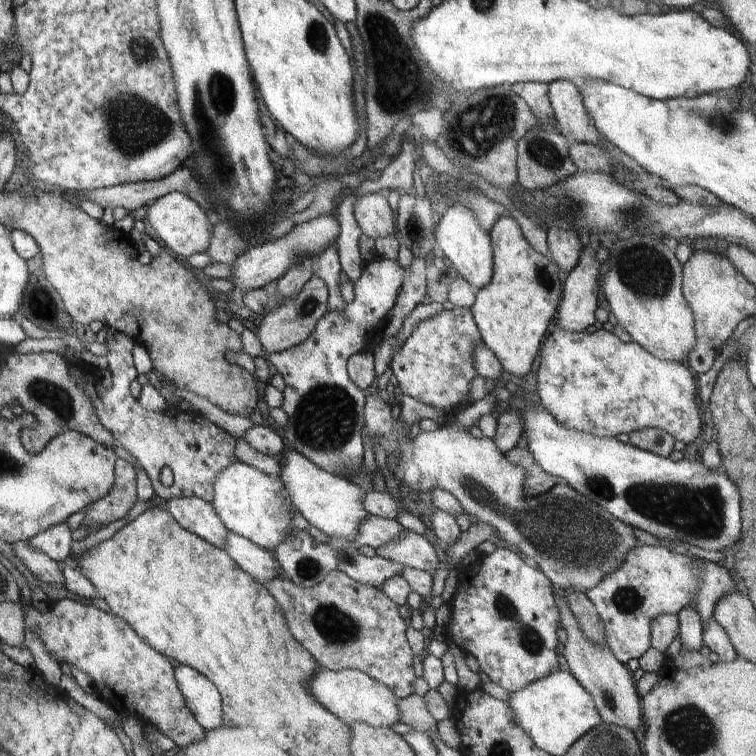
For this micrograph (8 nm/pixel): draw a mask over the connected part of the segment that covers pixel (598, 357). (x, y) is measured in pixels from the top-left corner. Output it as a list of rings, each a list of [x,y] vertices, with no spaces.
[[[599,326],[597,331],[592,334],[588,334],[586,331],[579,333],[573,333],[564,329],[557,329],[550,335],[543,339],[541,344],[542,353],[540,354],[540,366],[537,376],[537,392],[540,396],[541,404],[543,407],[554,416],[554,418],[568,429],[574,429],[583,433],[590,433],[597,437],[615,437],[618,434],[632,434],[633,432],[659,428],[665,430],[670,436],[673,436],[676,440],[682,440],[685,444],[694,443],[695,440],[702,434],[703,429],[701,426],[702,412],[700,404],[696,400],[697,388],[694,386],[694,378],[690,368],[686,363],[679,363],[676,361],[663,361],[659,358],[654,358],[647,350],[644,350],[639,344],[634,341],[625,343],[617,335],[613,333],[613,330],[609,327]]]

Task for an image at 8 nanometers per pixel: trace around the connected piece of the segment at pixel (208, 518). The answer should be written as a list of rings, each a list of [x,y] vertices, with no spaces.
[[[180,497],[168,501],[168,513],[182,528],[225,551],[229,530],[217,515],[212,503],[201,498]]]

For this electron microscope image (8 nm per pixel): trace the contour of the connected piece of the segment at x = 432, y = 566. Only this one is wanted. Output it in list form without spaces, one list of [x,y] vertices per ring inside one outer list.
[[[405,530],[397,541],[376,550],[376,555],[432,575],[439,563],[438,554],[432,543],[425,536],[408,530]]]

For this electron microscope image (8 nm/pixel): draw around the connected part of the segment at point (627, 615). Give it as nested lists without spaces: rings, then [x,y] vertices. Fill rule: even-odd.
[[[639,544],[612,574],[585,595],[594,603],[605,626],[607,646],[626,665],[630,658],[639,659],[651,647],[652,619],[662,613],[676,615],[685,607],[696,607],[701,620],[705,621],[713,616],[719,600],[734,592],[734,582],[726,567],[674,553],[664,545]]]

